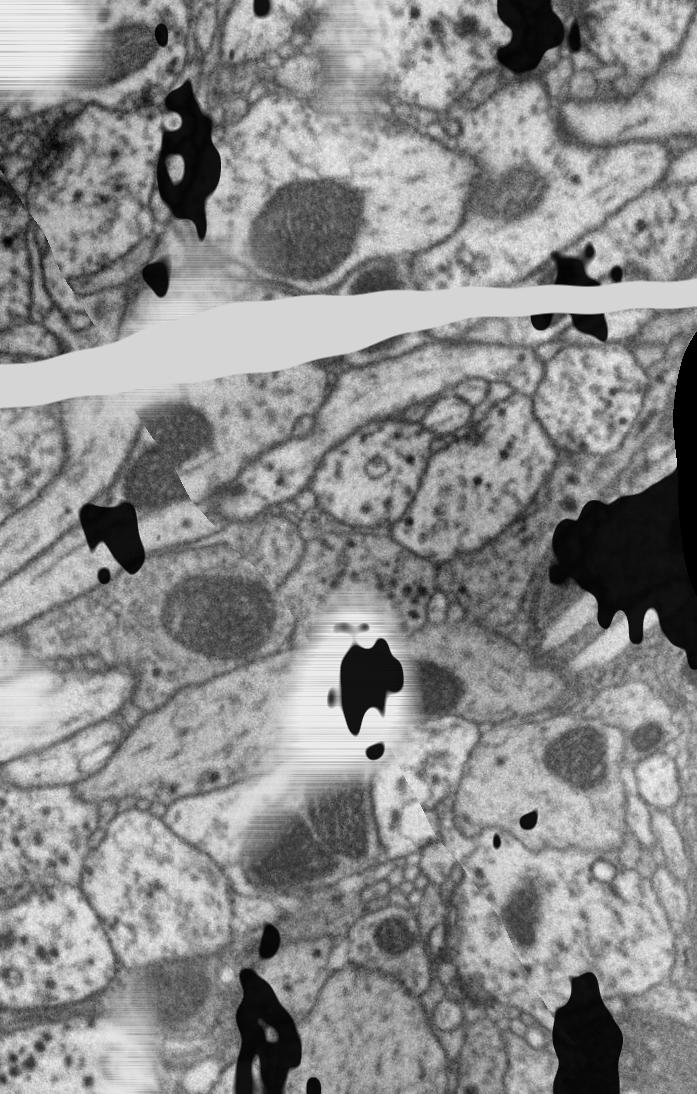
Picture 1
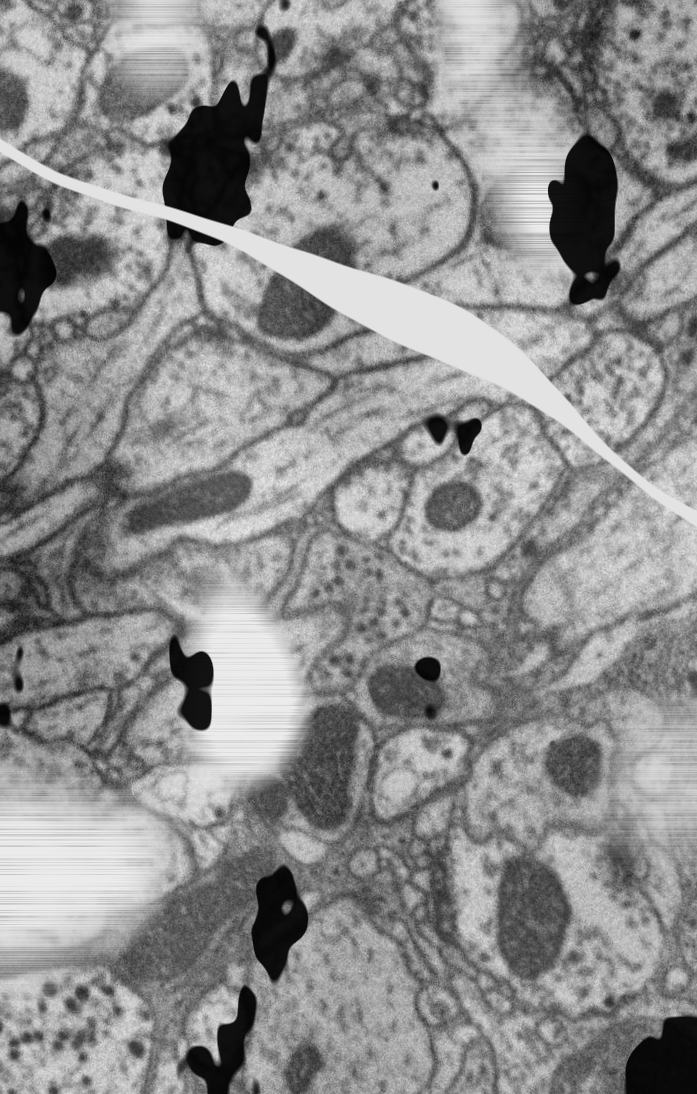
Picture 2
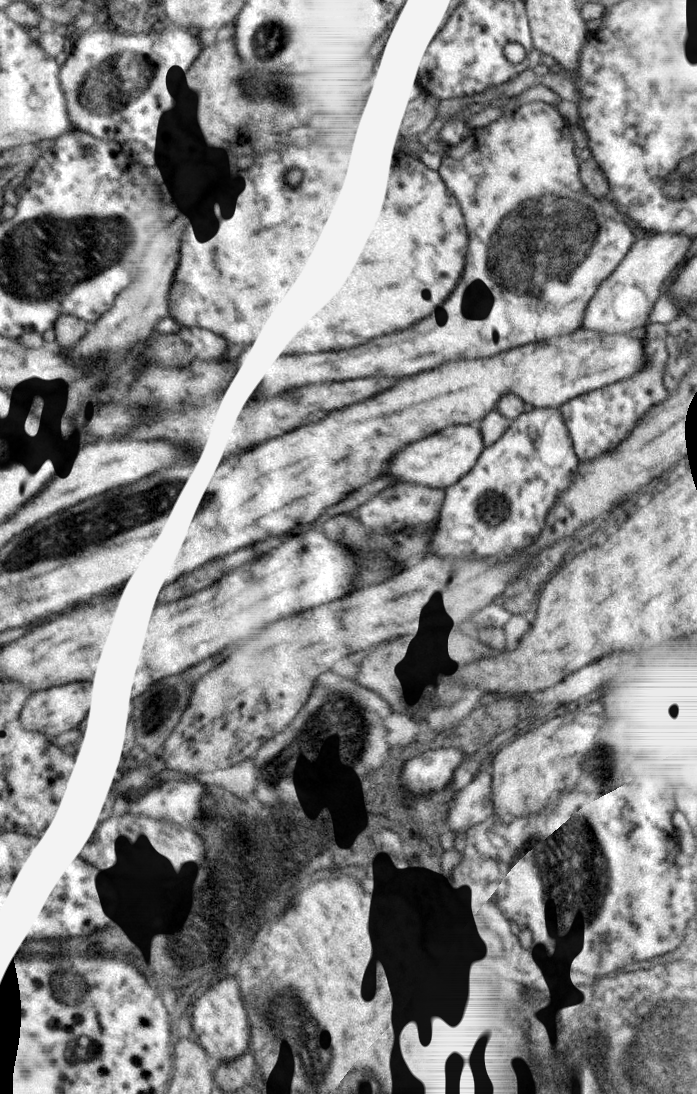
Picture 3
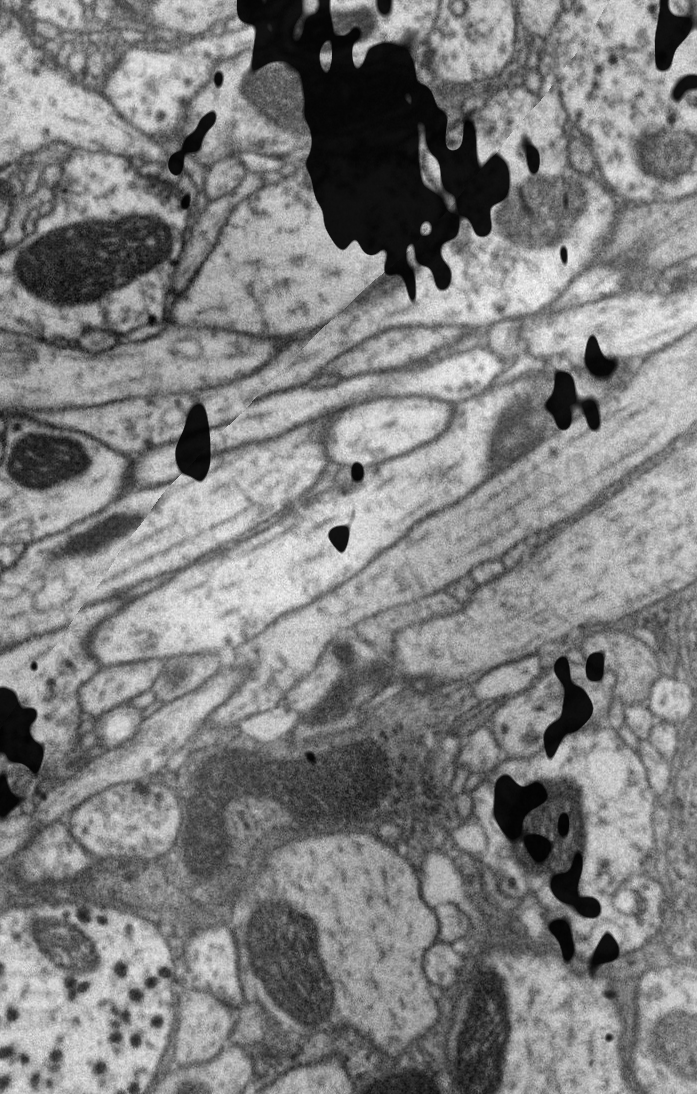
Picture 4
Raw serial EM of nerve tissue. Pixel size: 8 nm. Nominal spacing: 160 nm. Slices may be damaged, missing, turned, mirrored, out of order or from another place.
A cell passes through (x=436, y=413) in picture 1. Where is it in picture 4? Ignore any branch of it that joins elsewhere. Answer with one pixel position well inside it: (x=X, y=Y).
(x=364, y=436)

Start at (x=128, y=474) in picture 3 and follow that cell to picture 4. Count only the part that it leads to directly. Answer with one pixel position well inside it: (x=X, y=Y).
(x=459, y=377)

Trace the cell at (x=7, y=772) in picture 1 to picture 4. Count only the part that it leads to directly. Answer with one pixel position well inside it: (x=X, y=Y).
(x=116, y=686)

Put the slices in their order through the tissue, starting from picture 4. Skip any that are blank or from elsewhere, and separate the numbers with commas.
4, 3, 2, 1

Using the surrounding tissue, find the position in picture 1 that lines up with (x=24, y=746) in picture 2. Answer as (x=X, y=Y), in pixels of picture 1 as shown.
(x=39, y=780)

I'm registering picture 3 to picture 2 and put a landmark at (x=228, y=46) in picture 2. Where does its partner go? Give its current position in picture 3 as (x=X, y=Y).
(x=194, y=53)

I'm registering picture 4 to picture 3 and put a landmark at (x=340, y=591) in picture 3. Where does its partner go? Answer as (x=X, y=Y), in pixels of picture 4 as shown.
(x=345, y=562)

